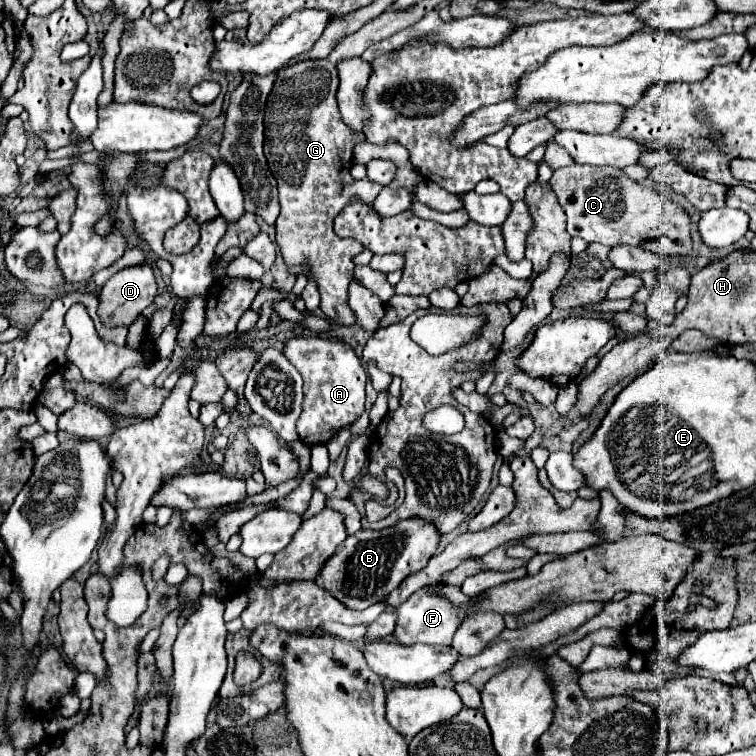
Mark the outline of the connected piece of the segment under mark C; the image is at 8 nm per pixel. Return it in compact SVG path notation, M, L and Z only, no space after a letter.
M569 165L557 169L549 183L565 209L567 233L571 237L581 237L587 243L597 241L607 247L619 243L635 245L669 259L683 259L693 251L691 215L671 199L663 197L659 191L629 179L623 169Z

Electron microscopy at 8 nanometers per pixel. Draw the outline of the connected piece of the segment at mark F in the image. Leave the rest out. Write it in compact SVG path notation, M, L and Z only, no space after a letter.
M429 586L415 591L403 605L399 605L395 613L397 613L397 625L393 629L393 639L399 645L415 645L415 643L451 645L453 633L463 621L463 615L457 611L457 607L447 597L433 593Z

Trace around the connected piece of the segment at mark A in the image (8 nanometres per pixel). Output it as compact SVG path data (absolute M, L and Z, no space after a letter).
M291 337L283 345L283 355L305 381L303 413L297 421L297 431L305 445L325 445L341 427L359 419L365 409L367 373L361 359L347 343L317 337Z

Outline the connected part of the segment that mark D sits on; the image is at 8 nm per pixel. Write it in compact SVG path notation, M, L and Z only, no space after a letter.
M149 265L125 267L119 273L115 273L99 291L99 317L103 317L103 321L107 321L109 325L131 325L135 317L139 317L143 309L153 303L155 297L157 281L153 269Z

